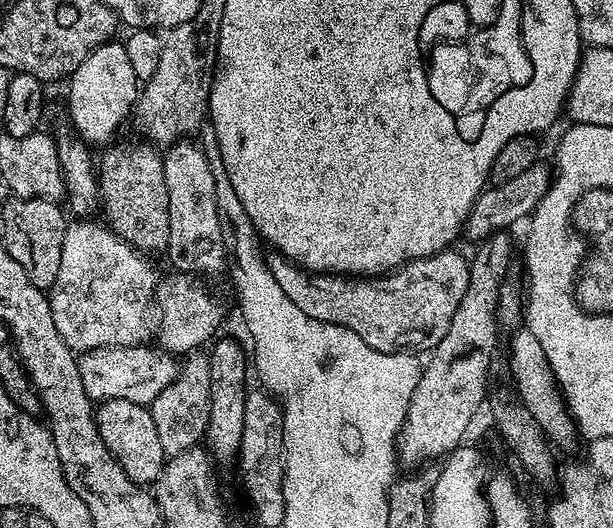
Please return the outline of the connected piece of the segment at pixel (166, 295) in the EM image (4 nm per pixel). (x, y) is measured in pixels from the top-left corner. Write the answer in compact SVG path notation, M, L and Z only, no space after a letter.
M175 271L172 274L165 278L162 276L155 286L155 300L153 303L156 310L161 311L157 331L159 342L157 343L164 352L181 357L202 348L203 343L208 344L220 332L218 329L219 324L223 321L223 305L205 286L201 285L203 283L194 274L182 271Z

